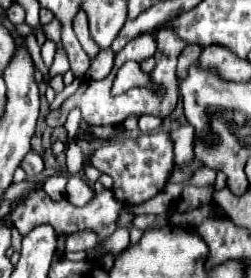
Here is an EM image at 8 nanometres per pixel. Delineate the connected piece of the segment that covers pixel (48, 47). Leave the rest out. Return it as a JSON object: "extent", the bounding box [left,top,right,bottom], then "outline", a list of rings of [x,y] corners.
{"extent":[41,40,56,68],"outline":[[[47,40],[41,47],[41,57],[47,68],[50,68],[56,52],[56,45],[54,42]]]}

